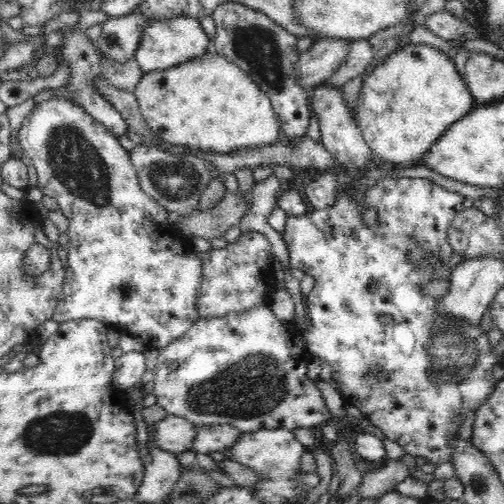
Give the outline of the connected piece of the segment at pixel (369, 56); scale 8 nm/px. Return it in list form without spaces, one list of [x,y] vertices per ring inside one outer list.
[[[362,39],[351,42],[352,48],[346,58],[346,64],[327,81],[328,85],[332,85],[334,89],[342,89],[346,82],[360,76],[366,67],[374,62],[374,48],[370,41]]]

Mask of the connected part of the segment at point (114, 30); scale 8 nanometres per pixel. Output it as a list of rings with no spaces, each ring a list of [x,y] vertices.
[[[131,12],[119,17],[110,17],[102,23],[103,31],[96,42],[102,57],[126,64],[132,60],[140,45],[142,30],[152,18]]]

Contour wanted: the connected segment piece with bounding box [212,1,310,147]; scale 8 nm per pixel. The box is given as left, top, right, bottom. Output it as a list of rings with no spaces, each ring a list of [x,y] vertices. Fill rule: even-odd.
[[[236,1],[221,2],[213,12],[216,34],[213,47],[216,53],[236,64],[270,98],[279,119],[282,134],[290,138],[291,146],[298,146],[309,128],[308,95],[300,85],[296,66],[300,52],[296,48],[298,37],[274,22],[260,9],[248,8]]]

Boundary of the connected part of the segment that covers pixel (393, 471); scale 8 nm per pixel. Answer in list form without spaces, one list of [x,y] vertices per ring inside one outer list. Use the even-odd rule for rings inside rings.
[[[406,454],[402,460],[390,459],[385,466],[368,471],[362,477],[357,488],[357,495],[362,499],[374,498],[374,496],[381,497],[394,491],[396,485],[410,475],[414,467],[418,467],[416,465],[417,457],[419,456]]]

